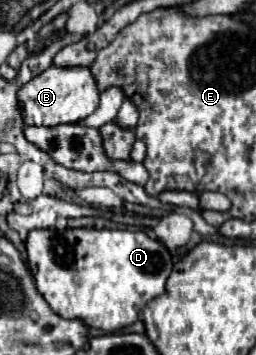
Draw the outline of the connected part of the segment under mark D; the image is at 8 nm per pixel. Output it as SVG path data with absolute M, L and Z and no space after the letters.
M36 229L30 231L26 249L28 267L32 269L36 289L42 293L50 309L64 319L80 319L84 321L84 325L108 333L114 333L138 321L138 313L144 309L144 305L164 293L164 281L174 267L170 251L160 241L148 237L144 231L128 229L66 229L62 233L54 233L54 229Z

